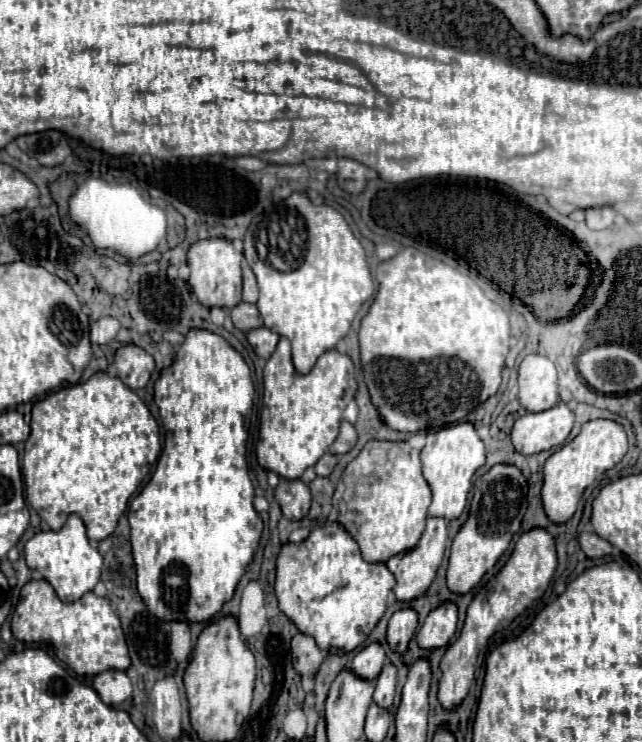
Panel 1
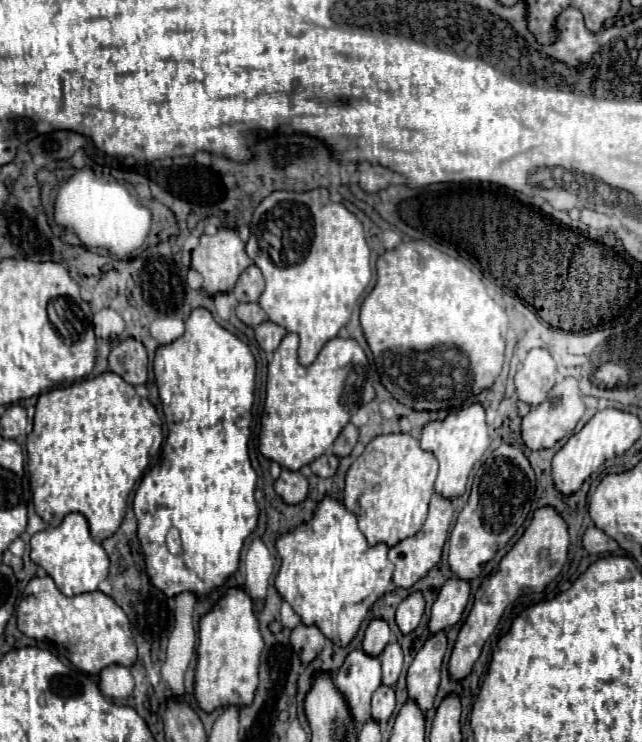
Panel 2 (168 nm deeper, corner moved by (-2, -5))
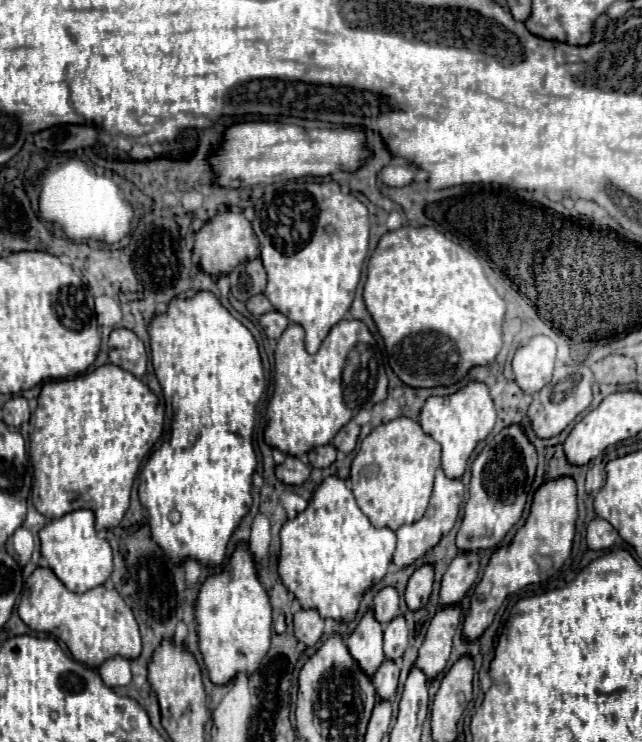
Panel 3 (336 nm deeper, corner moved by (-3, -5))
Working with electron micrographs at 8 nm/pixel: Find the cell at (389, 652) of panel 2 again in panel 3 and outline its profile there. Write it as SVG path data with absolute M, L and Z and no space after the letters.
M396 616L384 626L384 654L390 660L398 660L408 646L408 628L404 616Z

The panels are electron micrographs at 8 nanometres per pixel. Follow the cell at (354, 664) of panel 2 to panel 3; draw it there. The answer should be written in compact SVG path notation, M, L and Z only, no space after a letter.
M368 608L368 612L358 622L356 630L346 640L350 654L360 664L360 668L372 676L376 668L384 660L382 652L382 624L374 618L374 610Z

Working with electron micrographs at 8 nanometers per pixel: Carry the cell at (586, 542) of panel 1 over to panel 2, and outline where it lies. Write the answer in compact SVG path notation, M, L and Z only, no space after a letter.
M589 526L583 534L583 548L589 554L615 554L619 550L617 542L613 538L609 538L607 534L603 534L599 528Z

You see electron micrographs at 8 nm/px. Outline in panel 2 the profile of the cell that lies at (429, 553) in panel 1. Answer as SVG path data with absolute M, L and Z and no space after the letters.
M433 494L433 500L429 504L429 516L421 528L419 534L413 538L405 538L397 546L389 548L389 560L395 564L395 574L393 574L393 584L399 588L411 588L415 582L427 576L427 572L439 564L441 552L449 534L449 524L453 516L453 504L449 500L443 500L439 494Z

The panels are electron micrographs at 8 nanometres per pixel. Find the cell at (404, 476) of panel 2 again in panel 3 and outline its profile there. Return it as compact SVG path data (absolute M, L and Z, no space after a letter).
M406 416L390 420L388 424L380 424L362 440L360 450L356 452L354 462L352 462L350 488L356 496L360 510L370 518L370 522L376 528L388 526L392 530L398 530L402 524L416 522L420 520L420 516L424 516L430 494L432 494L434 474L436 474L436 468L440 466L440 450L442 450L440 444L432 436L428 436L416 420L406 418Z

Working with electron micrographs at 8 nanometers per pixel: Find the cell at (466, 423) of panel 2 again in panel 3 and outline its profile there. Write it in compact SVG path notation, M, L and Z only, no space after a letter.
M468 382L450 396L430 396L420 412L420 426L442 446L442 468L450 478L462 478L470 454L492 432L496 408L484 382Z

